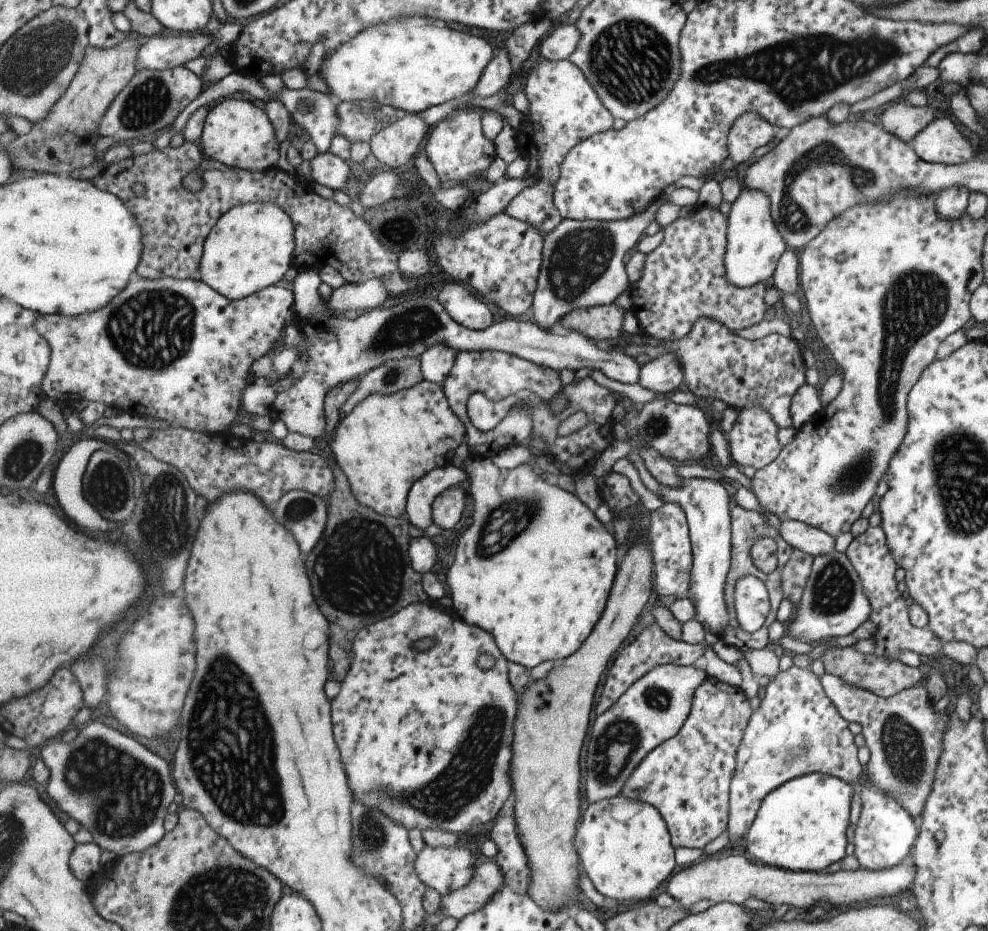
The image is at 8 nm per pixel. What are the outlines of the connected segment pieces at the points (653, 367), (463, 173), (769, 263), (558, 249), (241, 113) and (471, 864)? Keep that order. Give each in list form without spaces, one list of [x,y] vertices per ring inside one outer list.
[[[665,355],[660,359],[646,362],[641,367],[642,387],[652,390],[658,397],[667,397],[677,390],[684,389],[684,372],[674,355]]]
[[[463,108],[453,111],[430,132],[425,152],[441,182],[465,180],[471,174],[484,176],[498,154],[494,141],[487,140],[483,132],[483,116]]]
[[[741,189],[728,214],[728,252],[726,271],[730,283],[739,288],[767,280],[773,274],[777,259],[787,248],[770,215],[770,198],[761,189]]]
[[[655,202],[647,211],[620,221],[563,219],[545,236],[540,279],[530,318],[546,330],[573,309],[615,303],[632,284],[625,256],[644,236],[645,228],[656,218],[659,208]]]
[[[237,98],[216,104],[206,120],[200,146],[205,156],[218,160],[227,167],[264,171],[277,168],[281,148],[276,128],[265,110],[249,100]]]
[[[423,846],[416,862],[421,880],[442,896],[467,887],[476,876],[477,867],[471,850],[458,846],[434,850]]]

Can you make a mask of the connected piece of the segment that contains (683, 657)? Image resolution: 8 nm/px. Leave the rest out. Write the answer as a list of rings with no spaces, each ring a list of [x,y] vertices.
[[[653,620],[652,625],[642,630],[631,643],[625,645],[625,648],[621,648],[621,652],[618,652],[617,656],[614,656],[609,672],[606,672],[600,701],[596,704],[597,716],[607,712],[625,694],[625,691],[628,691],[633,684],[654,668],[666,664],[699,665],[705,661],[707,652],[713,652],[713,645],[709,644],[707,640],[692,645],[674,639],[659,626],[659,623],[655,623]]]

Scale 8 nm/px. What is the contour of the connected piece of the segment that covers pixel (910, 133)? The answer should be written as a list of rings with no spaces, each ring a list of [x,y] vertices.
[[[894,100],[881,112],[880,125],[886,133],[910,143],[917,132],[935,118],[933,113],[936,112],[931,106],[914,107]]]

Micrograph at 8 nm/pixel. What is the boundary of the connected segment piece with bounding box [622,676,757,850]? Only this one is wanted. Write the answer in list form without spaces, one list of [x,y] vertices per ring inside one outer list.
[[[713,676],[709,677],[696,692],[696,700],[693,703],[692,714],[689,715],[688,722],[684,724],[684,728],[680,734],[660,744],[655,750],[652,750],[649,756],[636,768],[636,771],[632,774],[632,778],[628,781],[628,786],[624,788],[622,794],[626,797],[641,799],[642,801],[655,805],[659,809],[659,812],[664,816],[669,830],[672,833],[672,843],[675,848],[687,847],[703,850],[707,844],[713,844],[713,840],[717,840],[717,836],[721,836],[721,832],[725,832],[725,826],[727,826],[727,820],[729,820],[729,802],[727,800],[729,800],[729,783],[733,774],[735,754],[737,754],[737,748],[739,748],[739,742],[741,742],[741,736],[743,736],[743,730],[747,728],[747,722],[752,718],[753,712],[757,710],[757,707],[753,708],[752,700],[745,697],[745,694],[749,694],[749,692],[745,692],[743,688],[735,688],[725,684],[724,681],[718,681]]]

